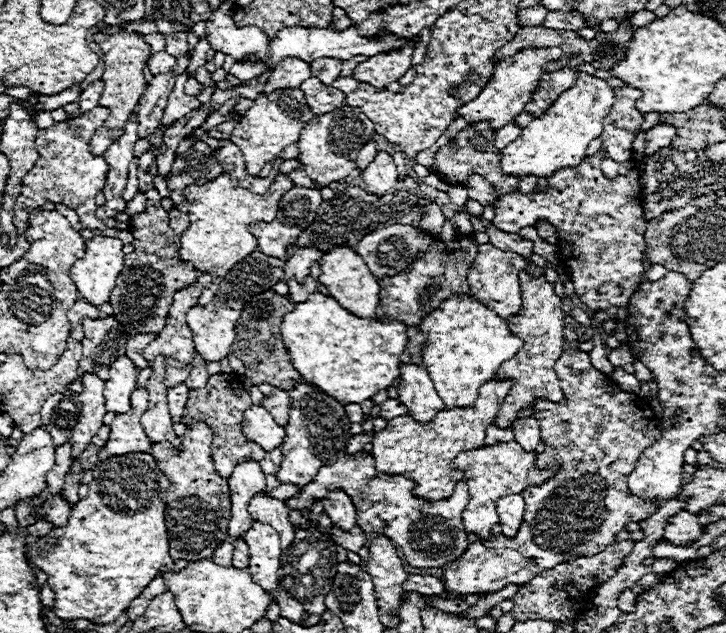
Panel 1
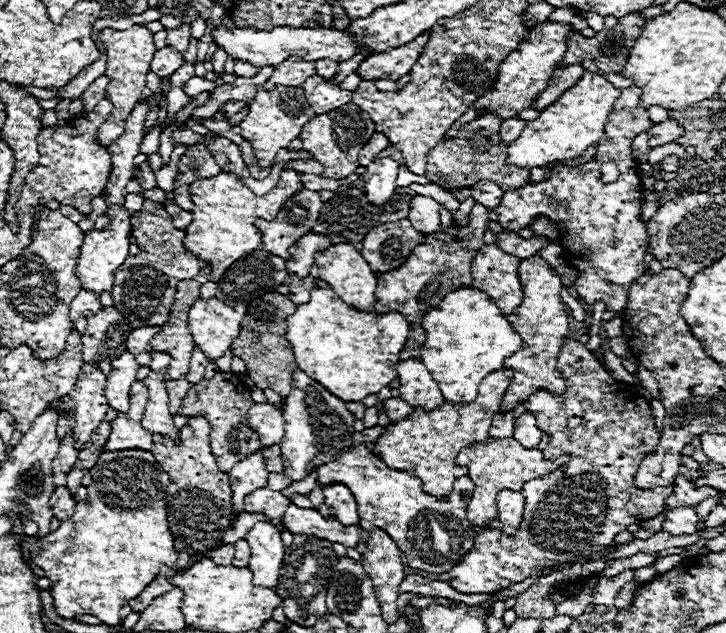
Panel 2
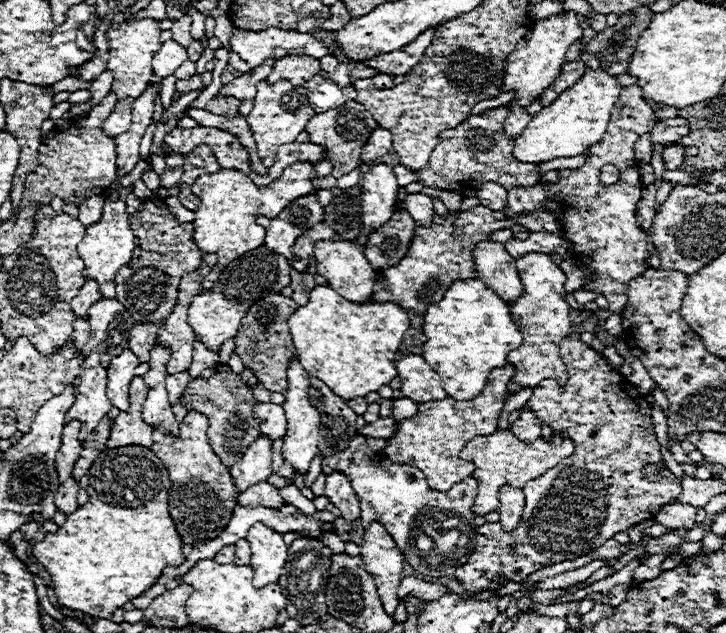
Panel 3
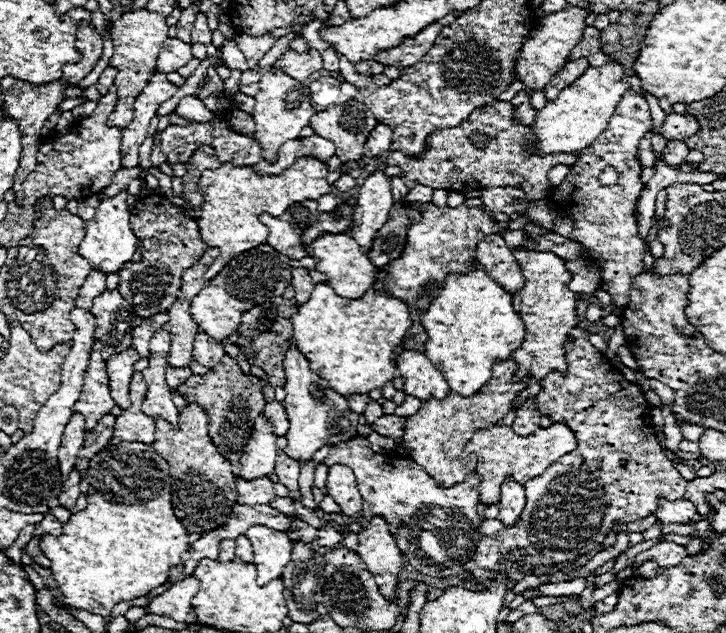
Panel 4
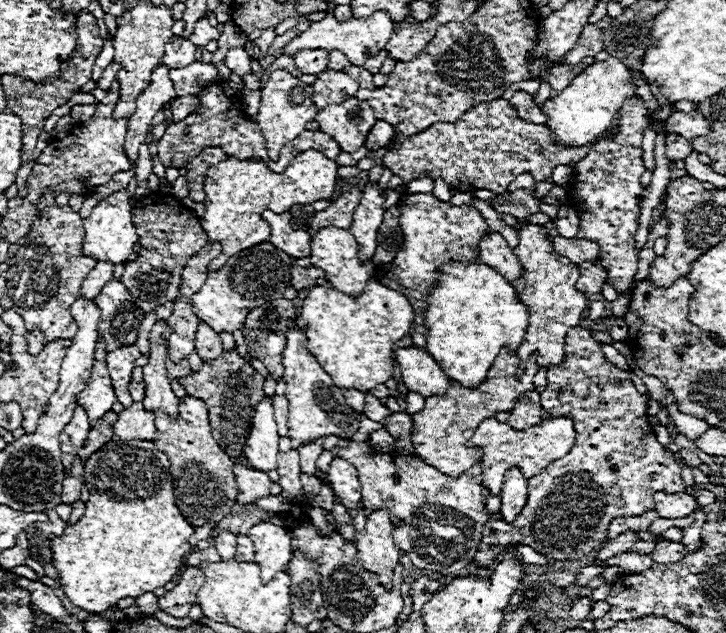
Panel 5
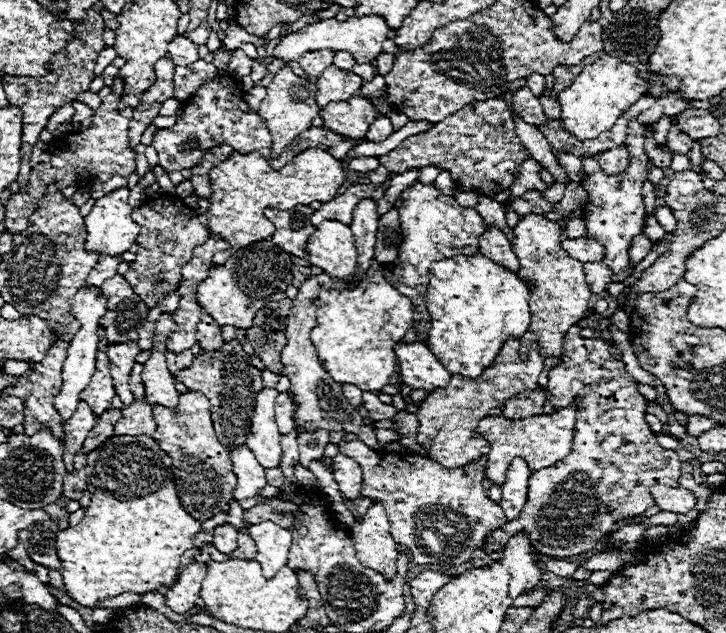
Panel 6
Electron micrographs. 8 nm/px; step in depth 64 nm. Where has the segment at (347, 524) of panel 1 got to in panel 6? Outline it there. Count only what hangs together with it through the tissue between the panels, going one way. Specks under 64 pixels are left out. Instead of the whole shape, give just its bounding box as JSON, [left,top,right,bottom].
[332,454,362,500]

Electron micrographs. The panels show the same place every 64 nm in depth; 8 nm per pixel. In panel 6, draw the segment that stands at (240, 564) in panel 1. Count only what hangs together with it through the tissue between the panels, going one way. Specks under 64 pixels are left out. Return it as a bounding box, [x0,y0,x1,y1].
[230,534,256,560]

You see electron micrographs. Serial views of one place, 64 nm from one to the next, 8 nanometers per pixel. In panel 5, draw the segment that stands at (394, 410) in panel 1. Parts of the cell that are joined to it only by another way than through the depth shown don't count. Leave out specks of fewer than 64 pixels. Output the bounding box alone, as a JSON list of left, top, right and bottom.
[404,392,424,416]

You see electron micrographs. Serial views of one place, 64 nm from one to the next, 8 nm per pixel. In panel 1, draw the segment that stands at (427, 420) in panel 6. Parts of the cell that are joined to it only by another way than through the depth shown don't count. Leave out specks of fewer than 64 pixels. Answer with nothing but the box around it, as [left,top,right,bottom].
[372,382,508,500]

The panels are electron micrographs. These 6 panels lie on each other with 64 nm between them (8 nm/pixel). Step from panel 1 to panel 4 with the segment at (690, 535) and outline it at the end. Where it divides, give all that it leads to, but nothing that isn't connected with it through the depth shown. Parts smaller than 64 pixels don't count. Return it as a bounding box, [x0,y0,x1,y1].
[654,500,696,524]

